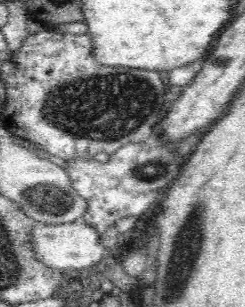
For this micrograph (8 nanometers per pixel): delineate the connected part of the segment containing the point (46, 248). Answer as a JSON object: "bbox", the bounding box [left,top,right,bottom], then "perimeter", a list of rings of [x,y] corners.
{"bbox":[31,223,111,270],"perimeter":[[[38,223],[38,226],[31,232],[32,251],[36,253],[38,262],[60,270],[82,270],[89,266],[98,264],[104,257],[111,253],[110,249],[103,246],[101,235],[92,227],[77,223],[68,223],[60,225],[44,225]]]}

